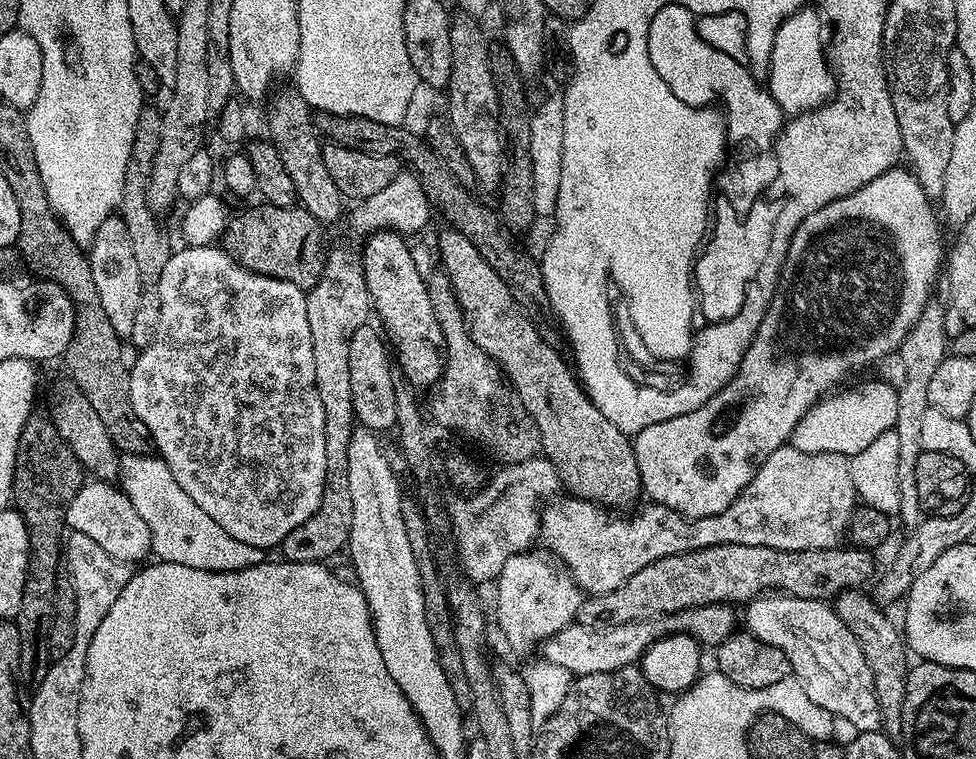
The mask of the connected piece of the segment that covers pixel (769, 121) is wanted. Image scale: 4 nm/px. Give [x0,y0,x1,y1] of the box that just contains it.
[648,8,784,210]

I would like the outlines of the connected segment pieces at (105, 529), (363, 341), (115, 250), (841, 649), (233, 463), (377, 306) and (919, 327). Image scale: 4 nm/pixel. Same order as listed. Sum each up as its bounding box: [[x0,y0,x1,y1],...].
[[64,478,152,562],[350,323,398,434],[86,215,142,338],[742,594,881,732],[128,246,326,550],[362,232,444,389],[894,302,948,530]]

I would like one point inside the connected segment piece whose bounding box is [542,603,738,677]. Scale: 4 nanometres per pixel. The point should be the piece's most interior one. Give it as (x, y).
(581, 650)

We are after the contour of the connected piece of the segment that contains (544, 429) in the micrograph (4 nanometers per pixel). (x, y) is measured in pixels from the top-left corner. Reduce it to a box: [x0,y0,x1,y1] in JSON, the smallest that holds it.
[438,231,642,510]

